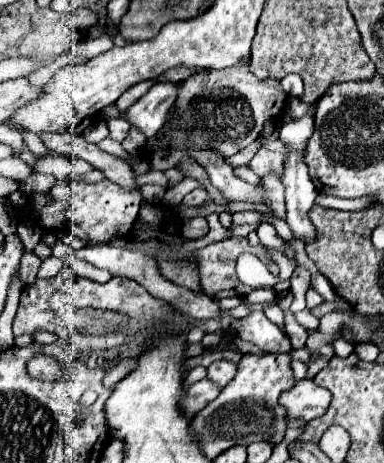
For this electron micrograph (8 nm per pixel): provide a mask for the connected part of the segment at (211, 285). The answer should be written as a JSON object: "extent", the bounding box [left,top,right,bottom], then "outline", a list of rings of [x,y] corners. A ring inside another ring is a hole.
{"extent":[194,236,280,300],"outline":[[[232,236],[232,238],[226,238],[222,242],[210,244],[210,246],[202,248],[202,250],[194,252],[194,262],[198,264],[198,272],[200,272],[200,284],[202,284],[202,288],[206,290],[208,296],[212,296],[214,300],[222,300],[222,298],[228,298],[228,296],[244,296],[244,294],[250,292],[250,288],[244,286],[236,276],[236,260],[238,260],[238,256],[242,252],[252,252],[254,256],[258,256],[268,266],[268,270],[274,276],[278,276],[278,272],[280,272],[278,264],[272,260],[272,256],[262,246],[250,246],[246,238],[234,238]],[[270,264],[274,264],[274,268],[270,268]]]}

